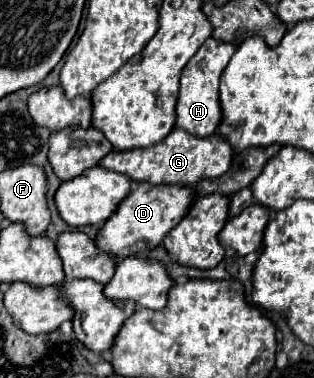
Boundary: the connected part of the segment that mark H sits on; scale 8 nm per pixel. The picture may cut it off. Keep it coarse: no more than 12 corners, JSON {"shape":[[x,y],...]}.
{"shape":[[209,38],[187,62],[177,128],[209,136],[223,116],[219,78],[237,46]]}

